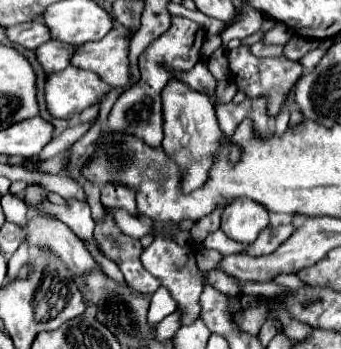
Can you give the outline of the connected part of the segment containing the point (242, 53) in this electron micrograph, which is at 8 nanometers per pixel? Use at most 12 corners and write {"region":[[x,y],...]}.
{"region":[[228,51],[230,79],[248,99],[278,117],[304,71],[298,61]]}

